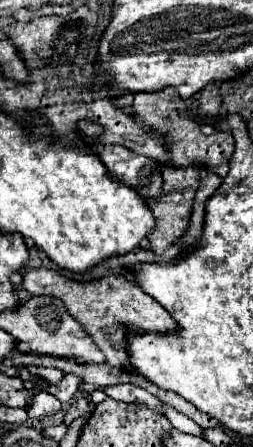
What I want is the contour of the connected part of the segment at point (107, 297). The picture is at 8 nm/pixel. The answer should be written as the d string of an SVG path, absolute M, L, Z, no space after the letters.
M34 268L24 272L22 288L28 290L30 294L50 294L62 298L68 312L86 328L96 346L104 352L106 362L116 368L128 368L126 338L124 338L128 330L172 332L176 328L172 316L156 300L152 300L146 292L142 292L138 284L130 282L122 274L120 276L108 274L92 282L76 282L50 268Z

